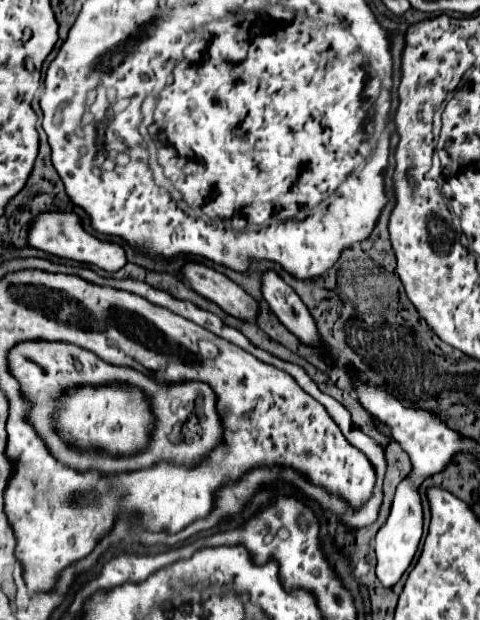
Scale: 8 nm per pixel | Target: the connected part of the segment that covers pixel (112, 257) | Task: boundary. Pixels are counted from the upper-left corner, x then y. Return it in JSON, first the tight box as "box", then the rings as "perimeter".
{"box":[29,213,127,273],"perimeter":[[[41,213],[35,223],[31,225],[29,231],[29,245],[33,245],[35,249],[61,257],[61,259],[71,259],[71,261],[79,261],[79,263],[89,263],[95,265],[103,271],[115,273],[119,271],[127,259],[125,259],[125,251],[119,243],[113,241],[101,241],[97,237],[93,237],[91,233],[87,233],[79,221],[79,217],[75,213]]]}

